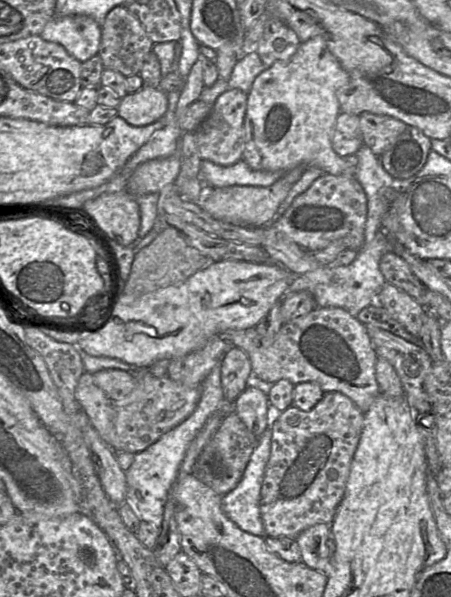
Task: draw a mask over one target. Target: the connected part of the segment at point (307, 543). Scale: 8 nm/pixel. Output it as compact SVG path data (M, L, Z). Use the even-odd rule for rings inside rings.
M313 525L302 531L295 541L300 548L301 561L312 569L325 571L336 547L330 525Z

